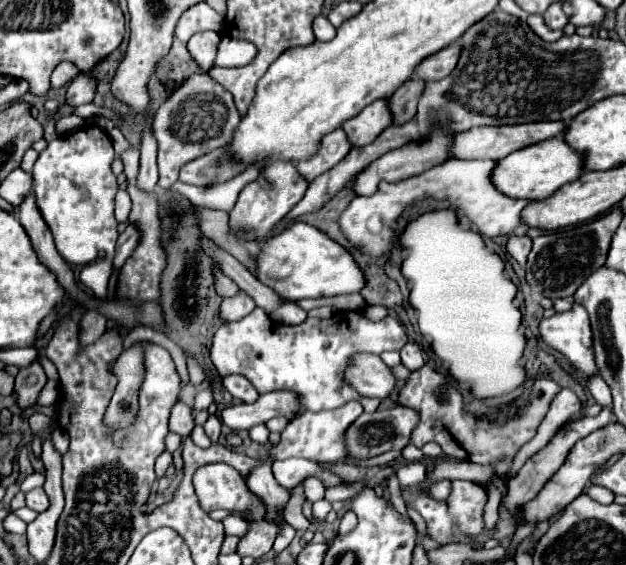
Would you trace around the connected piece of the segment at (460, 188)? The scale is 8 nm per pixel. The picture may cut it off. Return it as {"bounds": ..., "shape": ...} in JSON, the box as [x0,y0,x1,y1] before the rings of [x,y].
{"bounds":[340,159,530,257],"shape":[[[450,159],[446,161],[446,165],[436,165],[434,169],[428,169],[426,173],[420,173],[418,177],[410,177],[406,181],[400,183],[382,183],[378,193],[370,195],[370,197],[356,197],[348,209],[340,215],[340,227],[346,235],[346,239],[360,247],[364,253],[372,255],[372,257],[382,257],[390,253],[392,247],[392,223],[396,229],[396,219],[400,217],[400,213],[408,207],[414,205],[416,201],[424,199],[424,197],[434,197],[434,199],[448,199],[448,203],[464,217],[468,217],[472,221],[472,225],[486,237],[498,237],[498,235],[510,235],[514,233],[520,225],[522,225],[522,211],[524,207],[530,203],[528,199],[516,199],[516,197],[508,197],[502,191],[498,191],[492,183],[492,171],[498,165],[498,161],[482,161],[482,159]]]}

